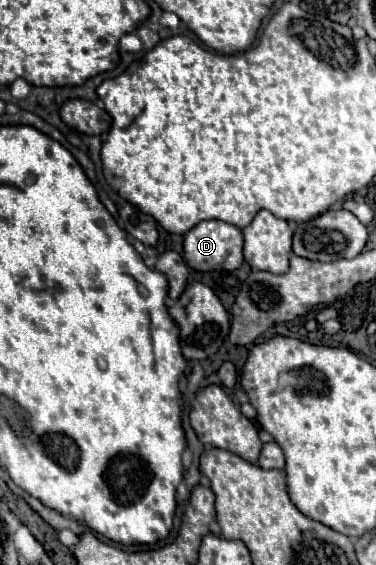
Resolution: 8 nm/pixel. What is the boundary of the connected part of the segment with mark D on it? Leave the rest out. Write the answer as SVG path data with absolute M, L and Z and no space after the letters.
M200 221L184 235L184 259L196 271L234 271L244 263L242 231L224 221Z

